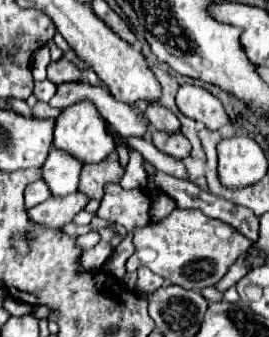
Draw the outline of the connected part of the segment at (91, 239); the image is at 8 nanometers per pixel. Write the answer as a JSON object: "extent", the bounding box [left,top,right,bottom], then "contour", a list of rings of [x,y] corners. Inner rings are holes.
{"extent":[76,231,100,250],"contour":[[[91,231],[85,235],[77,237],[76,244],[83,250],[88,250],[95,246],[100,240],[100,236],[96,231]]]}

